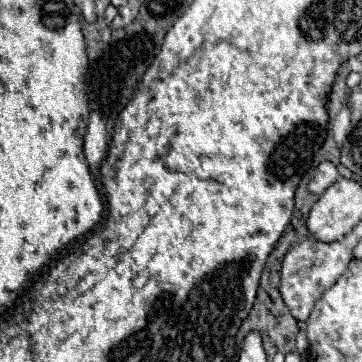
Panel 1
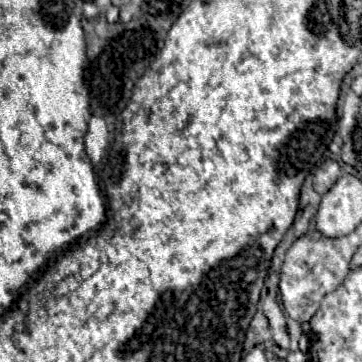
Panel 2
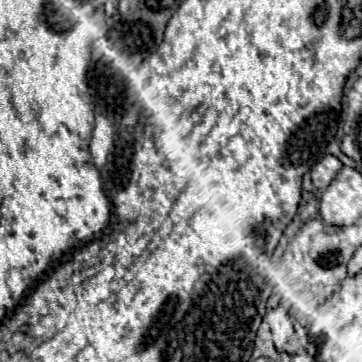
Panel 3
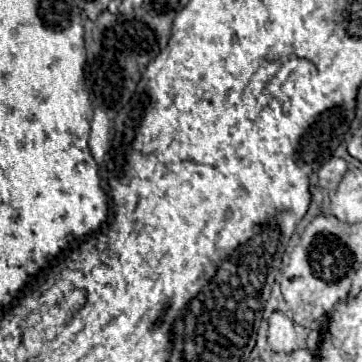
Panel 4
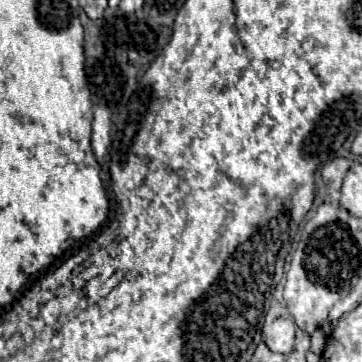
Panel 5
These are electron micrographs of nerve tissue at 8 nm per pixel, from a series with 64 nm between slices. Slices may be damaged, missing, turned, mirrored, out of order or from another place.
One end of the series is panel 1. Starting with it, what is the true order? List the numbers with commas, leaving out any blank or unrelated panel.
1, 2, 3, 4, 5

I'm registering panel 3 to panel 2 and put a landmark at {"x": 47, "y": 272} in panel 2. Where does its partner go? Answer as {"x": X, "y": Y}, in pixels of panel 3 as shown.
{"x": 50, "y": 276}

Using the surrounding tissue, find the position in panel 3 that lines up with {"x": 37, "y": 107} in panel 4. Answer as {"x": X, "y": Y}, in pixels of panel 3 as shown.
{"x": 40, "y": 111}

